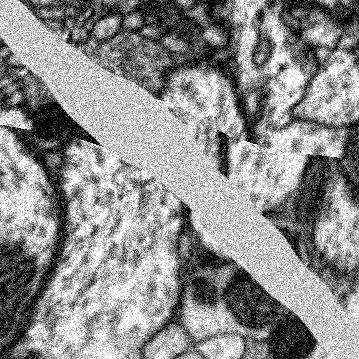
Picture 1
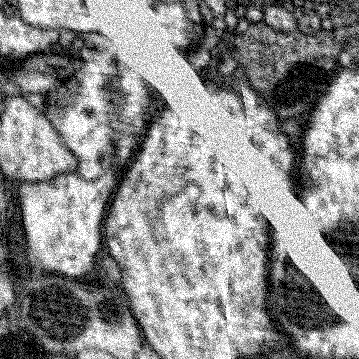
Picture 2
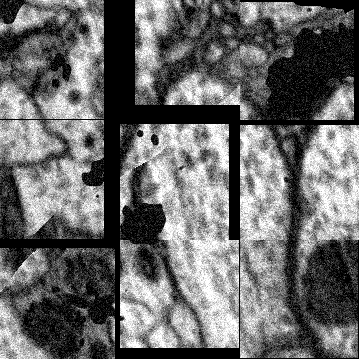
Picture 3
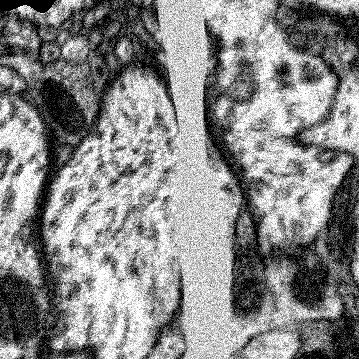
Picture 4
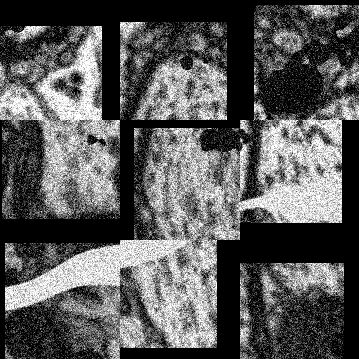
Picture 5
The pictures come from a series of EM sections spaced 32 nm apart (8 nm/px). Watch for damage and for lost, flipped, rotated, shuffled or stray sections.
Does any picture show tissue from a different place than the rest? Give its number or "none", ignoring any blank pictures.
none

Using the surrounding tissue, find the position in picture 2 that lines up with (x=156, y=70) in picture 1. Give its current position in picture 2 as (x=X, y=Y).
(x=248, y=68)

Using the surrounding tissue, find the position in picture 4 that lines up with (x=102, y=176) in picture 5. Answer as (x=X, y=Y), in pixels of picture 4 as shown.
(x=271, y=214)

